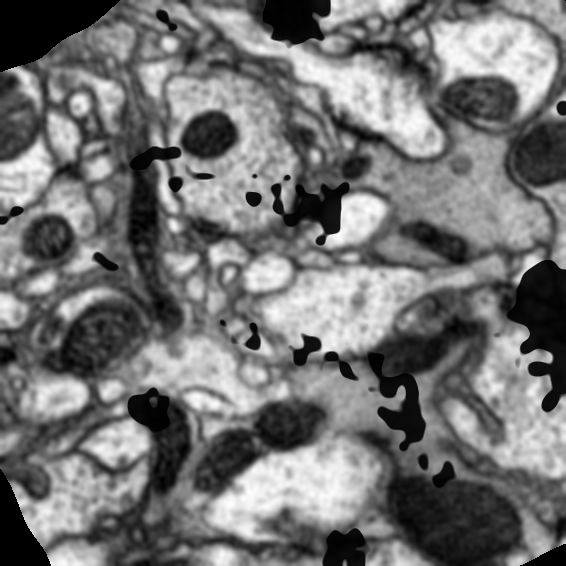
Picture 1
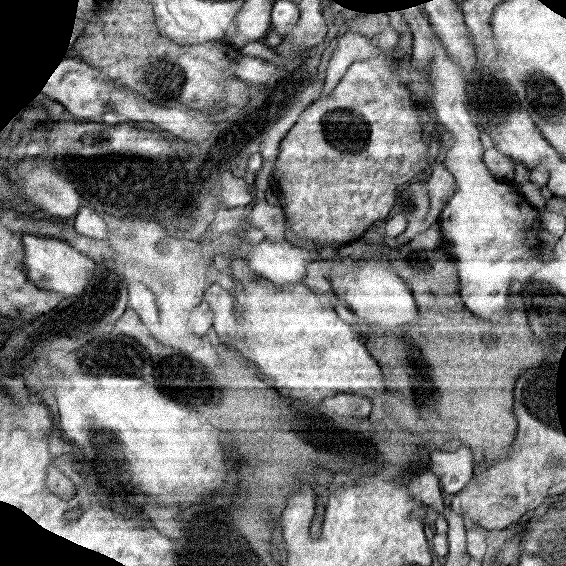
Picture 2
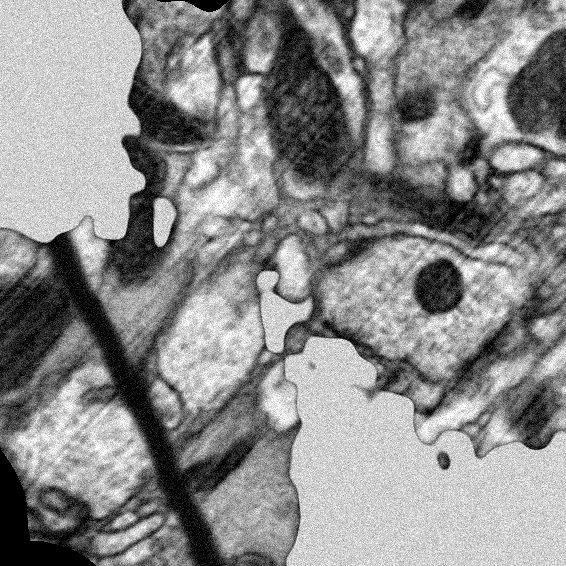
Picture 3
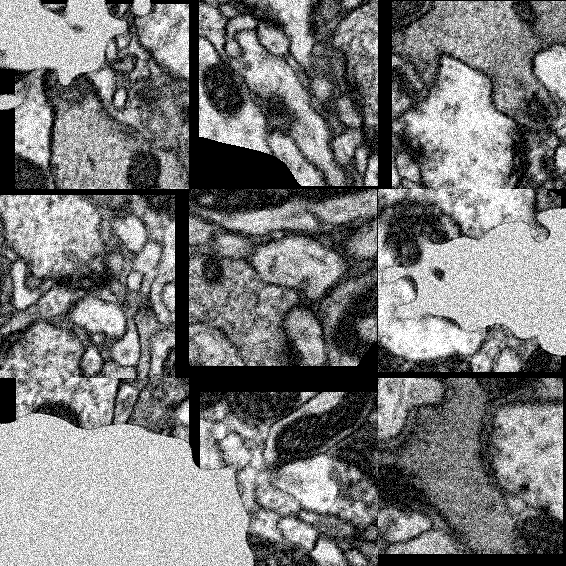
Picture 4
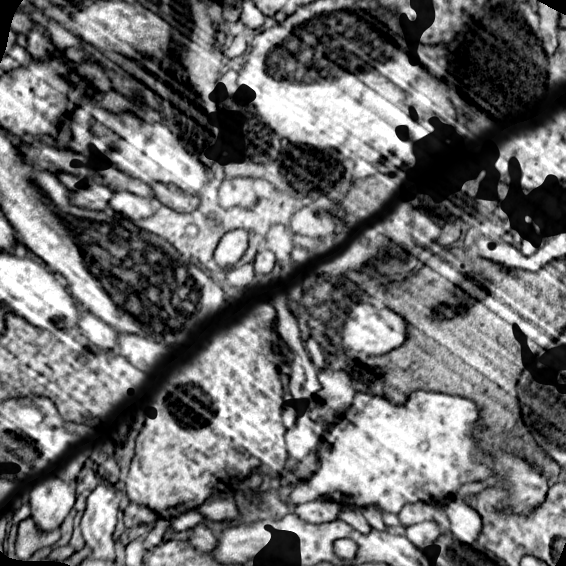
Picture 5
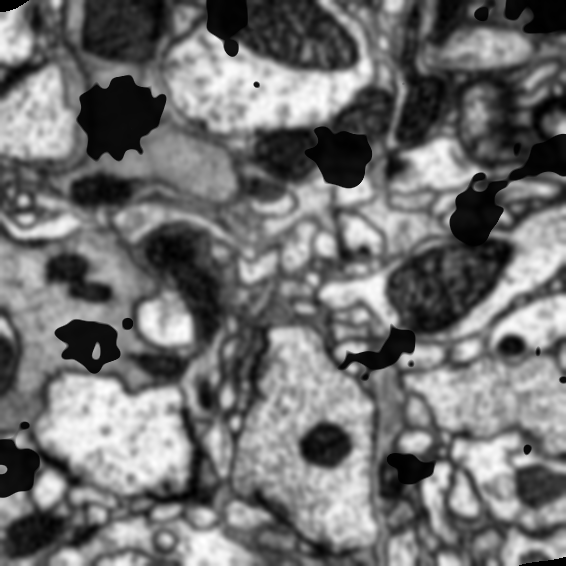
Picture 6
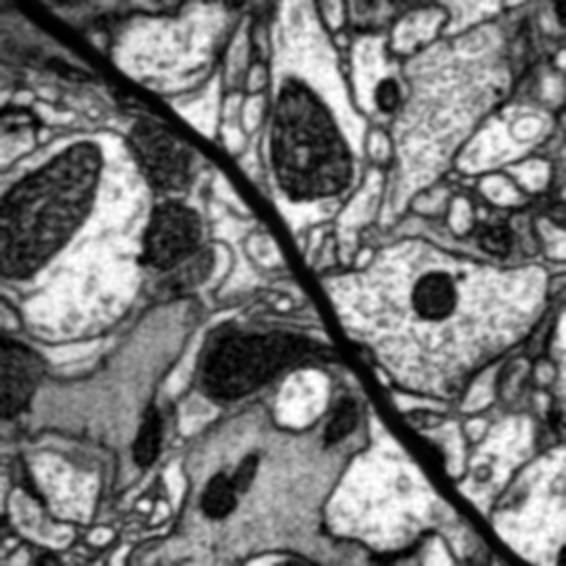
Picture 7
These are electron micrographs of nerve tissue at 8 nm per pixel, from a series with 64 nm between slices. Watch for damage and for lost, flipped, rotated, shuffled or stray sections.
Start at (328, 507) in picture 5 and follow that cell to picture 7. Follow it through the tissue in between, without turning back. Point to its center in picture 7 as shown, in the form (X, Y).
(474, 429)

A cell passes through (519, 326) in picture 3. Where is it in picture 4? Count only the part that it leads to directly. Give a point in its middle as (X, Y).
(349, 113)

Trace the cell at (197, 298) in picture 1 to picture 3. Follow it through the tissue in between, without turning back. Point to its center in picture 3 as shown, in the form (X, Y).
(312, 222)

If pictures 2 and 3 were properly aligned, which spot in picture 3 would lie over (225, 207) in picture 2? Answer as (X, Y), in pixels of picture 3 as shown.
(318, 207)

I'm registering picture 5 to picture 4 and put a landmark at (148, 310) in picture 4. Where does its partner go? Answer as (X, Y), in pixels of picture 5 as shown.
(239, 278)

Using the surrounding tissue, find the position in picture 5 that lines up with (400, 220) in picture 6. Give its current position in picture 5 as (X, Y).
(196, 223)

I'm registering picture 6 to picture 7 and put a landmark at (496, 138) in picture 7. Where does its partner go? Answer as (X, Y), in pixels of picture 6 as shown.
(487, 461)

